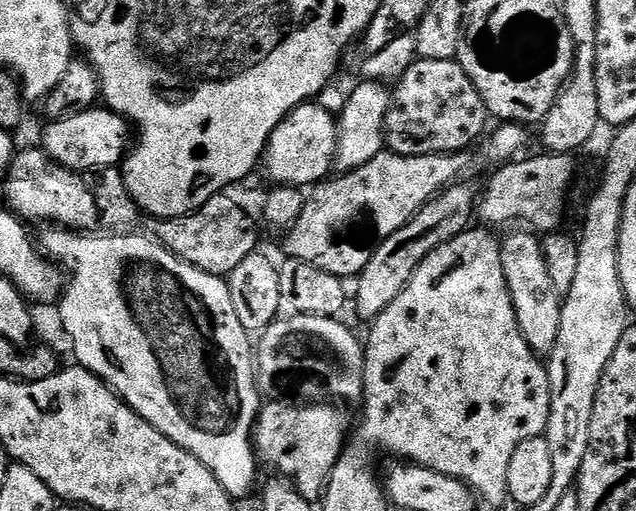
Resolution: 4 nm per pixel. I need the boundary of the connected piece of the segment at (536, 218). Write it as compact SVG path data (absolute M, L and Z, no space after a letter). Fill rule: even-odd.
M539 152L533 158L521 157L501 165L500 170L488 182L478 203L478 218L488 228L520 223L541 235L561 229L564 209L568 206L568 193L576 178L576 158L570 154ZM521 161L521 162L520 162ZM520 221L520 222L516 222ZM511 222L516 222L512 223Z

